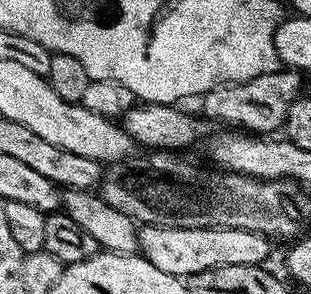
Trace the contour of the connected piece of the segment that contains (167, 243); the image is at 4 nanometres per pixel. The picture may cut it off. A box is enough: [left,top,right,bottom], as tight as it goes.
[138,226,270,277]

